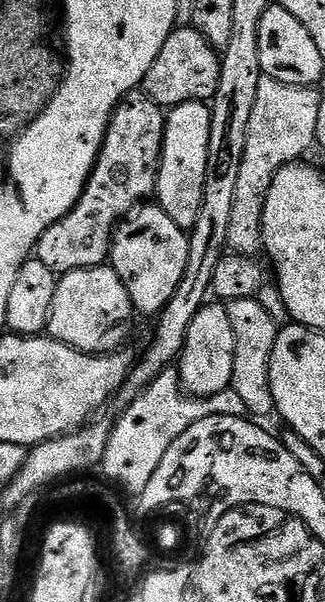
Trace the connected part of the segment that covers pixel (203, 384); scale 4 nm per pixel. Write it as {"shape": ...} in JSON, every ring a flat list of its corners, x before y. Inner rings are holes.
{"shape":[[206,302,191,318,185,348,179,357,181,385,190,397,208,397,229,390,235,358,235,332,224,303]]}

